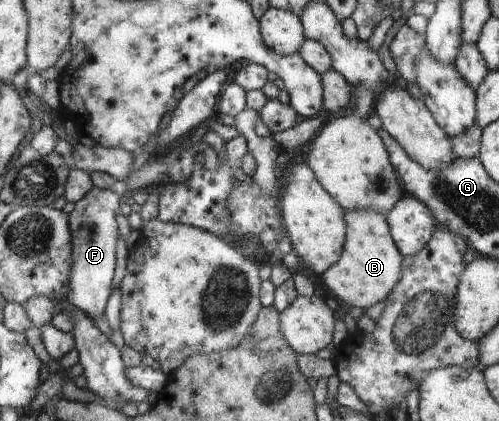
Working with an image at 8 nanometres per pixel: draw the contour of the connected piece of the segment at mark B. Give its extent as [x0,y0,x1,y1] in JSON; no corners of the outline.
[323,209,403,310]

